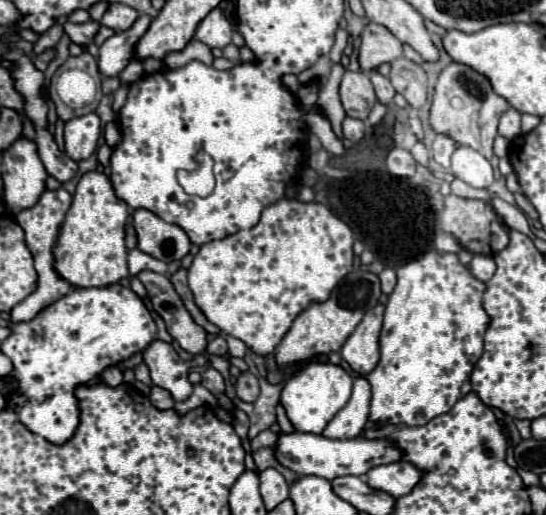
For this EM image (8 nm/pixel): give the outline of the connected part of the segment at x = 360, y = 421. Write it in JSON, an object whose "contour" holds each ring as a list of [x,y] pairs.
{"contour":[[[356,377],[348,405],[342,411],[338,411],[338,415],[326,425],[322,435],[330,437],[330,439],[358,437],[368,421],[370,397],[372,397],[372,393],[370,393],[370,383],[366,381],[366,377]]]}

